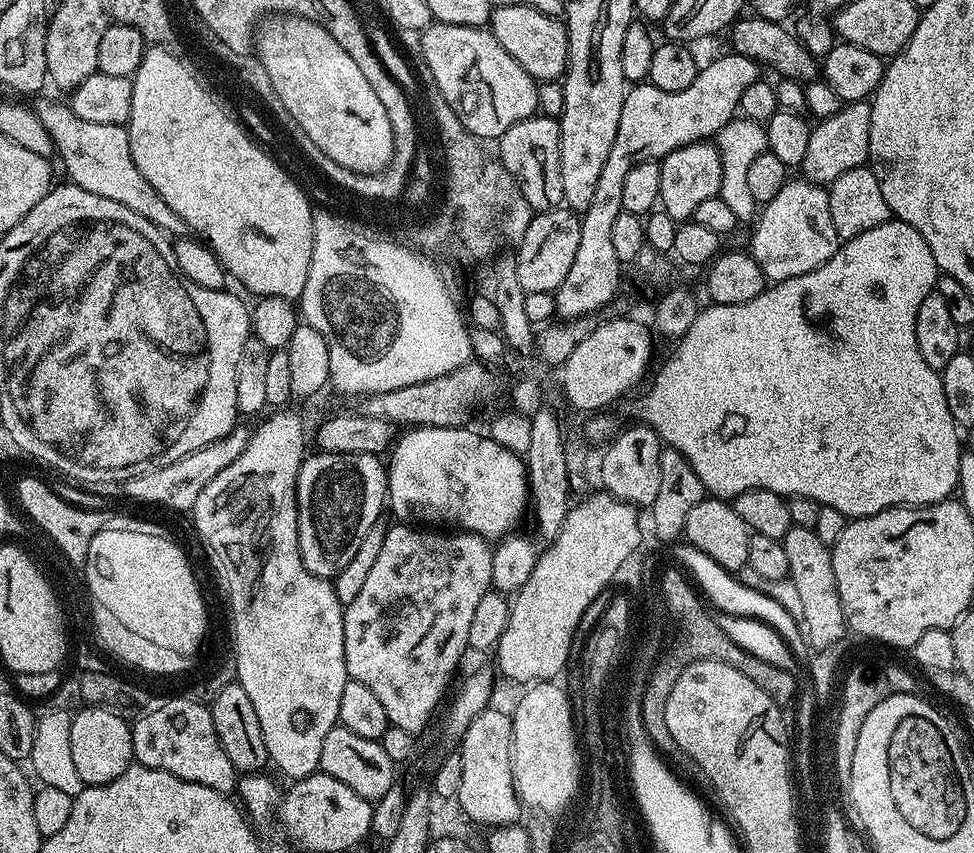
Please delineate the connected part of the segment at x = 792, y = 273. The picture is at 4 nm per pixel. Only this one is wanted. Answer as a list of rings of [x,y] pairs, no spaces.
[[[788,178],[778,194],[759,209],[752,226],[750,251],[768,282],[798,278],[798,274],[810,274],[810,270],[825,264],[842,243],[830,219],[827,187],[812,184],[803,178]]]

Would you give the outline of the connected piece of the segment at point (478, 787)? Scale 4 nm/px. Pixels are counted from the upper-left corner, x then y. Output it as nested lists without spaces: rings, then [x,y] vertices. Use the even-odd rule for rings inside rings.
[[[490,706],[470,722],[461,738],[458,751],[462,758],[462,783],[458,785],[456,800],[469,821],[477,820],[487,826],[515,824],[521,818],[522,803],[515,790],[511,774],[512,717]]]

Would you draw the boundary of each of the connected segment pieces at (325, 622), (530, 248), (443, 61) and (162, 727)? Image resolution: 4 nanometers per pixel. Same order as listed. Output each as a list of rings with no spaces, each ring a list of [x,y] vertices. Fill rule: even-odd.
[[[276,410],[272,417],[261,426],[257,432],[253,431],[248,437],[246,450],[198,494],[198,502],[192,508],[191,519],[196,519],[196,532],[204,539],[206,547],[212,551],[216,559],[216,568],[224,575],[228,583],[228,604],[232,607],[232,640],[236,643],[236,680],[246,690],[246,695],[254,705],[254,711],[258,713],[258,723],[262,725],[262,739],[266,742],[268,759],[271,767],[276,767],[284,776],[289,776],[289,781],[295,782],[313,776],[320,771],[320,759],[322,758],[322,741],[326,734],[330,734],[332,728],[337,727],[340,715],[338,714],[338,702],[342,702],[342,690],[346,690],[346,682],[350,679],[346,670],[346,650],[344,649],[344,610],[345,605],[338,602],[338,596],[331,579],[310,574],[300,557],[298,550],[298,526],[296,525],[296,483],[298,482],[298,470],[304,461],[306,449],[304,449],[304,424],[289,410]]]
[[[567,206],[551,208],[548,212],[536,212],[530,226],[526,226],[526,234],[518,241],[515,249],[518,282],[522,282],[524,292],[542,294],[555,293],[558,286],[570,274],[570,266],[574,263],[574,254],[581,241],[581,217]]]
[[[433,22],[424,32],[419,33],[420,52],[424,55],[424,64],[432,75],[435,91],[450,102],[454,114],[462,118],[462,126],[470,130],[481,141],[495,141],[514,122],[522,122],[528,116],[537,115],[538,94],[536,93],[537,81],[502,50],[498,38],[494,38],[487,27],[471,28],[470,26],[454,26],[453,24],[441,24]]]
[[[168,700],[165,704],[157,703],[145,716],[140,716],[134,721],[131,730],[135,763],[145,764],[147,768],[166,770],[186,782],[198,782],[202,786],[210,786],[210,790],[218,790],[225,794],[237,791],[238,773],[230,758],[226,758],[226,750],[222,750],[222,742],[218,742],[212,709],[207,703],[199,704],[196,700]]]

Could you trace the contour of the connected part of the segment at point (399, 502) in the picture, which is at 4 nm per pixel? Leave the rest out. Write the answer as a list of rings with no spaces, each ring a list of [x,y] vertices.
[[[461,426],[459,428],[414,428],[414,427],[409,427],[407,430],[401,431],[399,433],[398,439],[395,441],[395,443],[393,443],[393,445],[390,449],[390,455],[392,455],[392,464],[391,464],[391,460],[390,460],[390,463],[387,465],[387,468],[386,468],[386,473],[388,476],[388,494],[387,494],[386,500],[387,500],[387,503],[390,505],[390,512],[391,512],[391,508],[392,508],[392,512],[394,515],[396,515],[395,519],[397,521],[419,522],[421,525],[424,525],[424,526],[440,526],[440,525],[443,525],[443,524],[440,524],[443,522],[443,520],[449,520],[449,522],[452,523],[449,525],[455,526],[457,529],[460,529],[460,530],[463,530],[466,532],[473,532],[475,536],[483,536],[485,538],[493,538],[492,536],[496,536],[495,538],[503,538],[503,537],[509,535],[509,533],[511,533],[513,531],[513,529],[515,529],[512,527],[514,527],[515,524],[518,523],[519,520],[523,518],[524,512],[525,512],[525,516],[526,516],[526,509],[529,507],[529,504],[530,504],[530,493],[528,490],[528,477],[526,475],[526,465],[525,465],[523,459],[521,459],[521,457],[519,455],[517,455],[517,453],[511,452],[509,450],[509,448],[507,448],[506,446],[502,446],[491,435],[479,436],[478,433],[471,432],[471,430],[468,429],[468,426]]]

